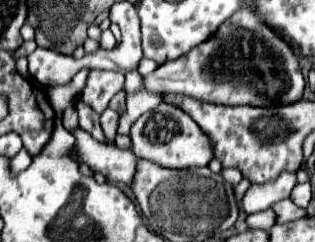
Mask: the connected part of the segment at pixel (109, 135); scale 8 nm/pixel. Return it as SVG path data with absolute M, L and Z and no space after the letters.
M108 107L108 109L100 115L100 123L102 123L102 129L104 129L106 141L108 141L108 143L114 143L116 129L118 129L118 113Z

